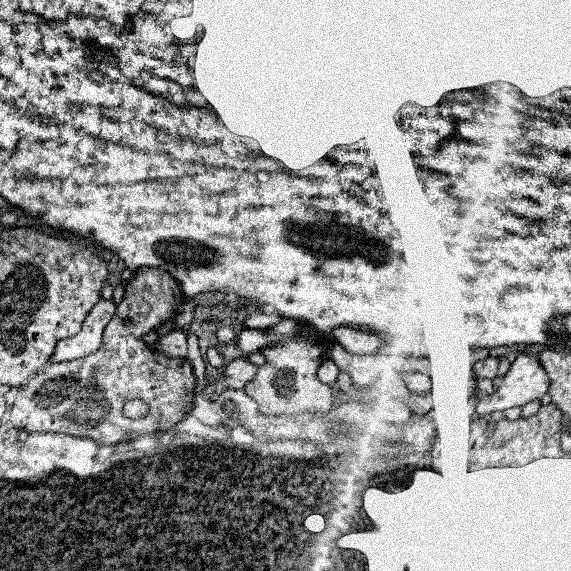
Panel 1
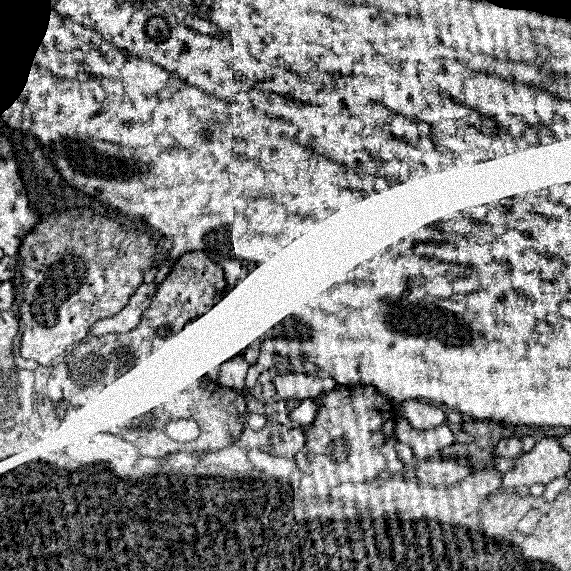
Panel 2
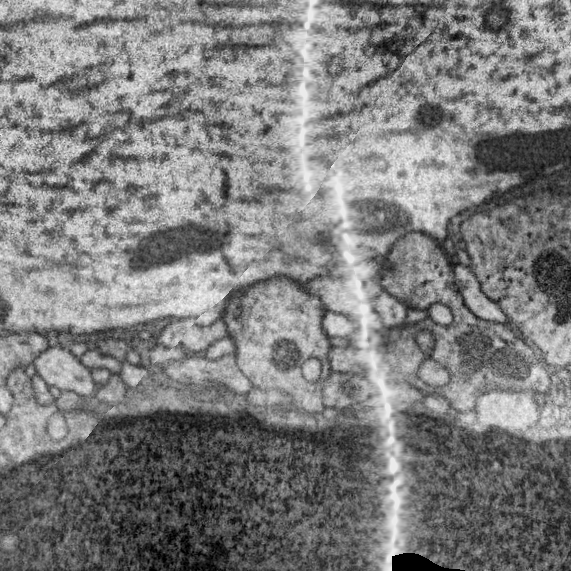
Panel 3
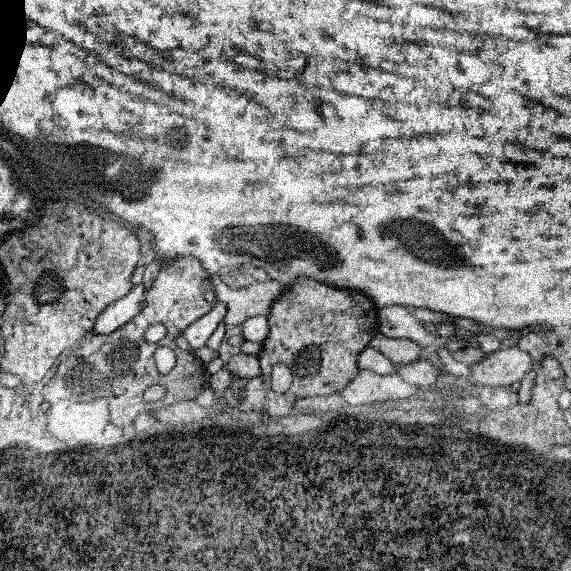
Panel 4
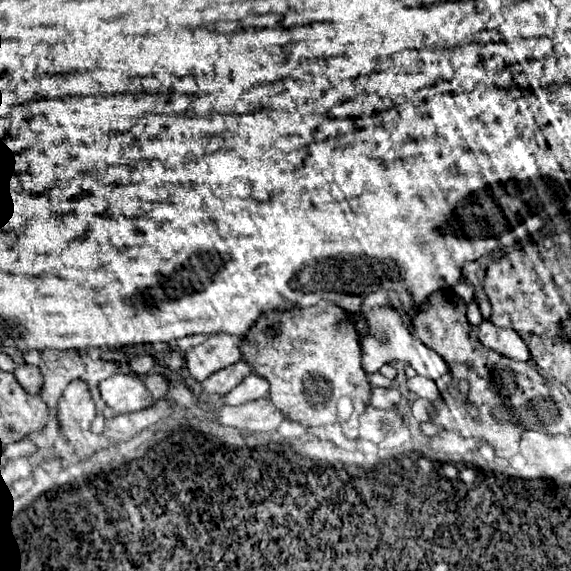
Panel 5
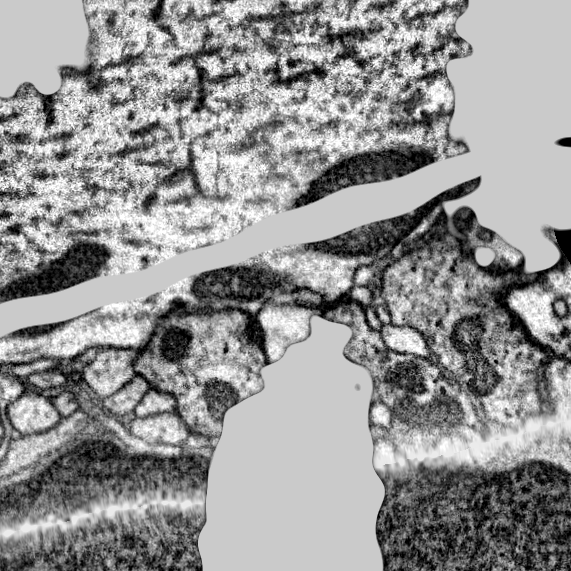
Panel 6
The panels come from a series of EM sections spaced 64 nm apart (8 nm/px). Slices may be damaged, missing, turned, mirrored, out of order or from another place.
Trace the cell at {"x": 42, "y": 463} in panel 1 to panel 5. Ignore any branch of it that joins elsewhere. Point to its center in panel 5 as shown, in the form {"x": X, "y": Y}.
{"x": 554, "y": 454}

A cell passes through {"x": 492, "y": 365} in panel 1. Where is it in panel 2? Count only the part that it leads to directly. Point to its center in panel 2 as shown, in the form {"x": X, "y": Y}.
{"x": 510, "y": 448}

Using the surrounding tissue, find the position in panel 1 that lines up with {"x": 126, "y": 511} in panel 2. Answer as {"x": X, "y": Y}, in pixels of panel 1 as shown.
{"x": 82, "y": 508}

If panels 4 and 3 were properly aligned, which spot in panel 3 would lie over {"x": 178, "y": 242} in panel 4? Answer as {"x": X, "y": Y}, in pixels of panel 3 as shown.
{"x": 421, "y": 221}

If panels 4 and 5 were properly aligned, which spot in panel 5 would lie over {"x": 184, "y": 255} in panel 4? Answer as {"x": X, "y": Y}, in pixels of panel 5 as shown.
{"x": 442, "y": 286}

